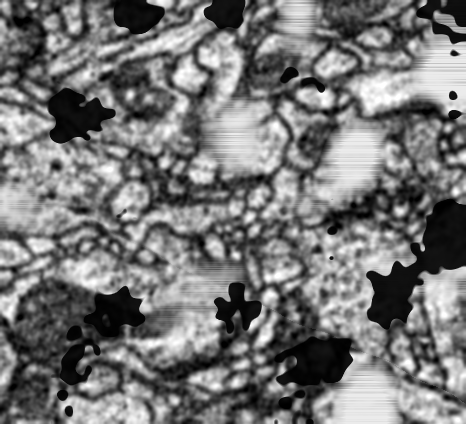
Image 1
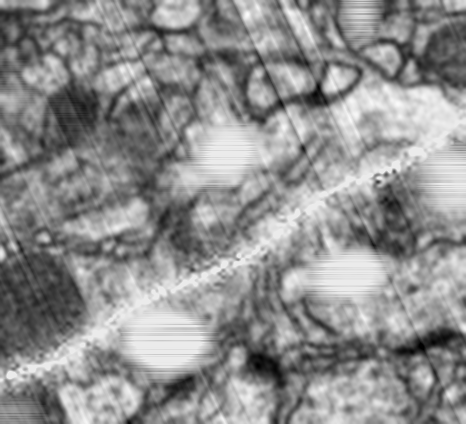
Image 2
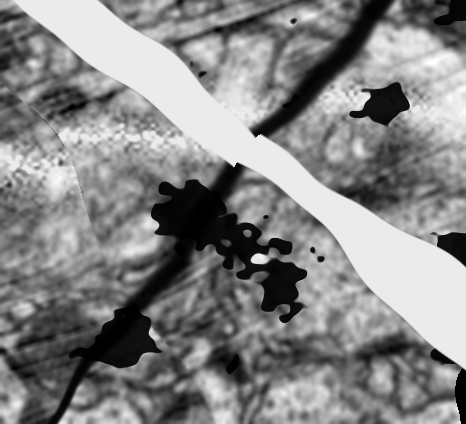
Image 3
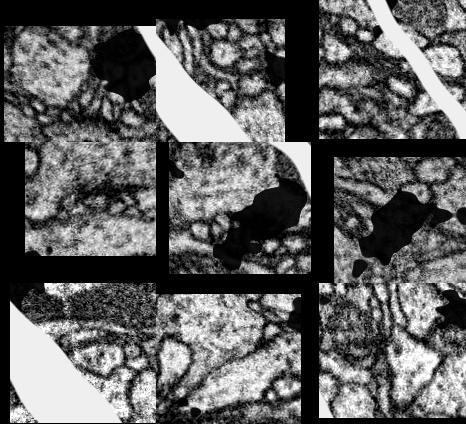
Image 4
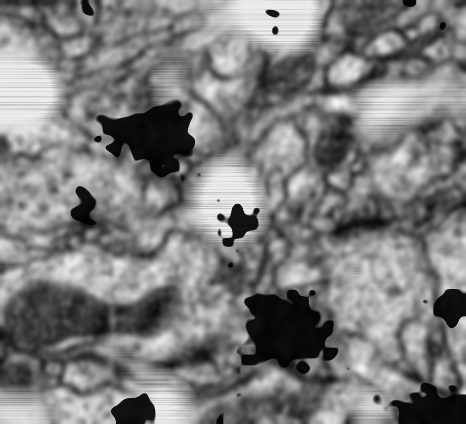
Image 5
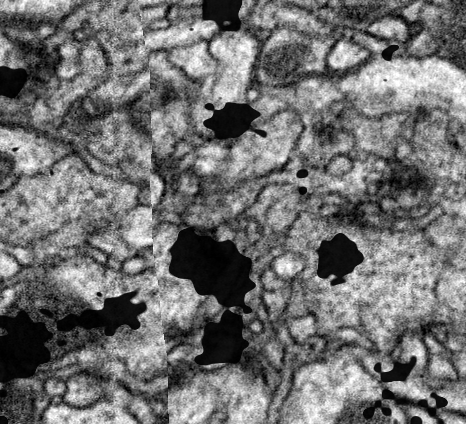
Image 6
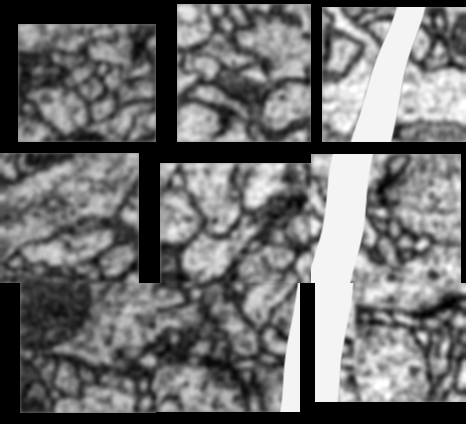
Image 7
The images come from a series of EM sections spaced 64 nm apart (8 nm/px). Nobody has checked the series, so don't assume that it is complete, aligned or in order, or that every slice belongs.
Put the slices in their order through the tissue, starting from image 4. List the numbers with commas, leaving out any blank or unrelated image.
4, 5, 1, 6, 3, 2, 7

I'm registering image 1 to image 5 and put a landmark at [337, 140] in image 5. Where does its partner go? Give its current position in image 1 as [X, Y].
[323, 133]

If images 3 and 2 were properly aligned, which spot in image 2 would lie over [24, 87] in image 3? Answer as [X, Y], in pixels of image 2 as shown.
[41, 87]

